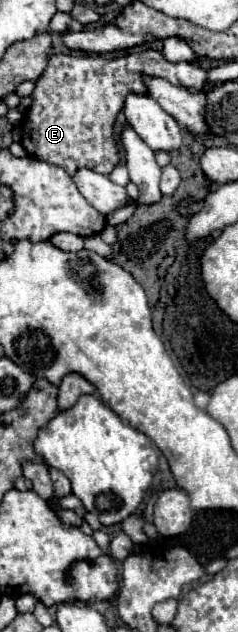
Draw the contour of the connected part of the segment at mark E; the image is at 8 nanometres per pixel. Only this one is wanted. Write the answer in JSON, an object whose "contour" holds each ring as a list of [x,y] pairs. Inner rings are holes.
{"contour":[[[145,49],[133,55],[125,55],[119,59],[107,59],[107,57],[73,57],[67,53],[59,53],[53,55],[47,63],[47,69],[43,71],[43,75],[37,79],[35,91],[33,91],[33,105],[27,109],[27,115],[23,115],[23,127],[21,127],[21,145],[25,147],[25,151],[39,159],[39,161],[47,161],[51,165],[59,165],[67,171],[67,167],[71,169],[79,169],[79,167],[89,167],[101,175],[109,175],[111,169],[119,163],[119,155],[117,155],[117,147],[115,147],[115,139],[113,139],[113,123],[117,113],[123,109],[125,97],[127,93],[147,93],[141,73],[153,75],[153,77],[163,77],[167,81],[171,81],[173,85],[181,85],[185,89],[191,91],[201,91],[205,87],[207,81],[207,69],[199,63],[169,63],[165,61],[165,57],[155,51],[155,49]]]}

